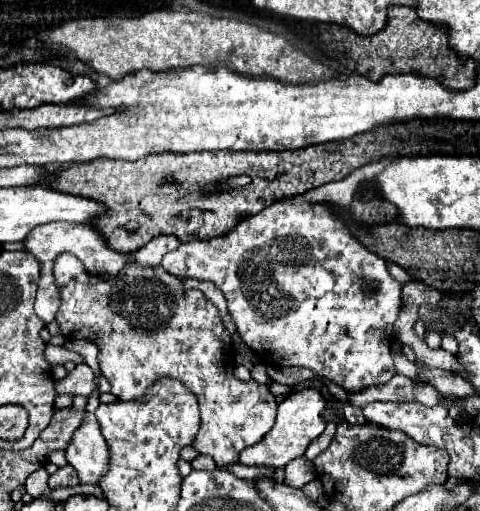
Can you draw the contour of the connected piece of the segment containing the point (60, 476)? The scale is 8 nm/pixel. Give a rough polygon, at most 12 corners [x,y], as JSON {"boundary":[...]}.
{"boundary":[[70,465],[50,475],[52,489],[80,483],[78,473]]}

